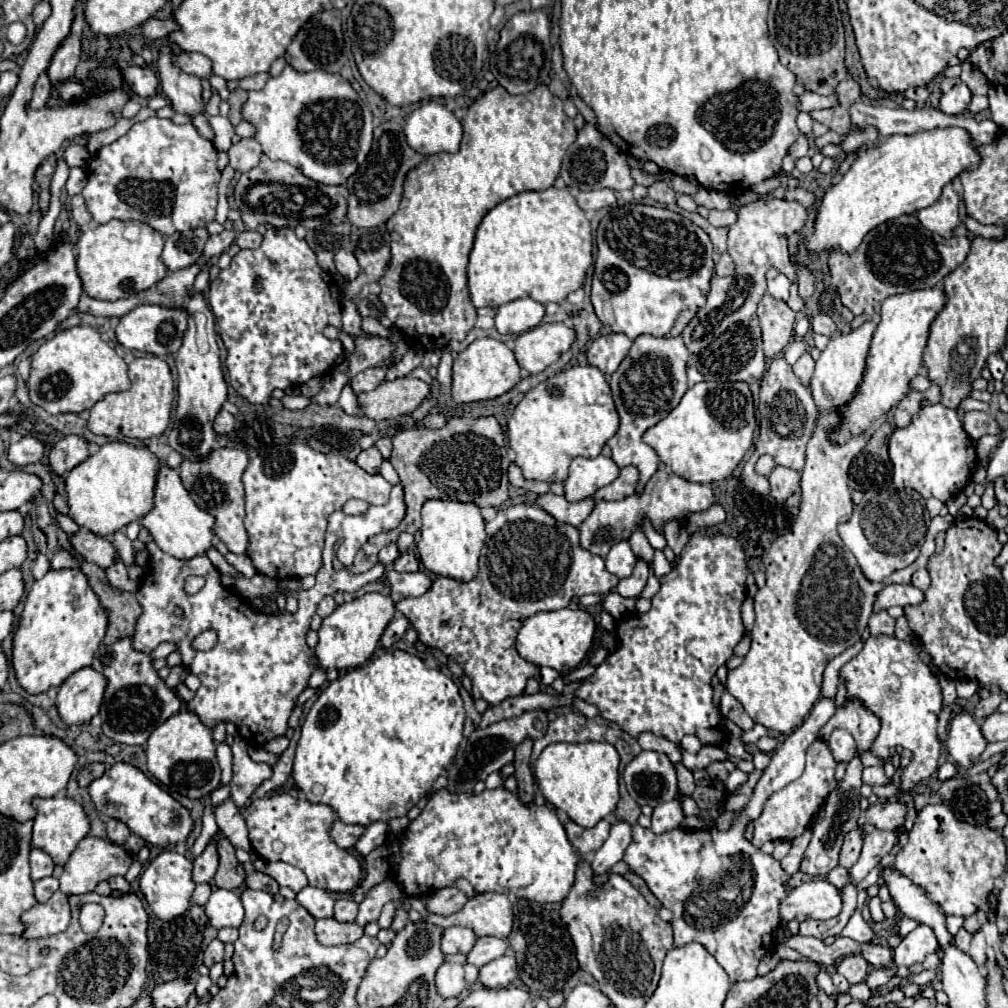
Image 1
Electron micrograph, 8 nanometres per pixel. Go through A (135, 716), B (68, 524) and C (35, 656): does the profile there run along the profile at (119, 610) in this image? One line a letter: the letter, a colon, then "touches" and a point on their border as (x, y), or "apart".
A: touches (116, 640)
B: apart
C: touches (97, 599)

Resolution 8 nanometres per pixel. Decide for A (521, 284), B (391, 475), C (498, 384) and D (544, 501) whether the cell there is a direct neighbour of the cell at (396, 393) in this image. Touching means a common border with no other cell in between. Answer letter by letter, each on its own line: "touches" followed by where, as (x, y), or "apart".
A: apart
B: apart
C: apart
D: apart

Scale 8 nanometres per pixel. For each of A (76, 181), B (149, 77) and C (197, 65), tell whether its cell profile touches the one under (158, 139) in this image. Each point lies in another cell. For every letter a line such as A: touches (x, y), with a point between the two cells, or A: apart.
A: touches (86, 182)
B: apart
C: apart

